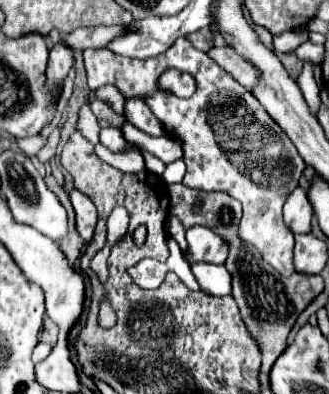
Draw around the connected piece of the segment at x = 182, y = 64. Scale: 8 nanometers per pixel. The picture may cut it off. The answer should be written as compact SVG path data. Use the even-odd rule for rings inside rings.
M186 38L176 40L166 54L146 60L120 56L106 48L88 48L84 50L84 64L90 90L112 84L124 98L138 96L146 100L166 132L182 142L186 160L182 183L192 189L226 192L234 196L242 205L238 228L241 240L252 244L274 270L290 276L294 272L294 234L282 222L282 204L298 186L306 164L296 152L296 146L264 112L252 92L232 80L232 76L210 60L206 52L196 50ZM166 70L190 72L196 80L196 92L190 98L178 98L172 92L162 90L158 80Z

